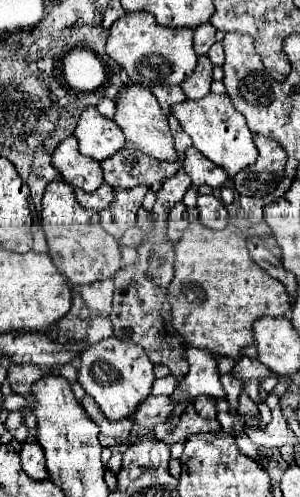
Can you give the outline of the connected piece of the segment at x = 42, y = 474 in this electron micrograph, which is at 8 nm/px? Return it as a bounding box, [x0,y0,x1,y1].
[20,442,48,480]

